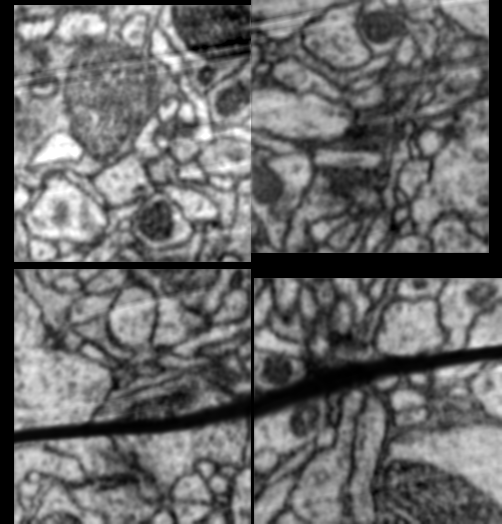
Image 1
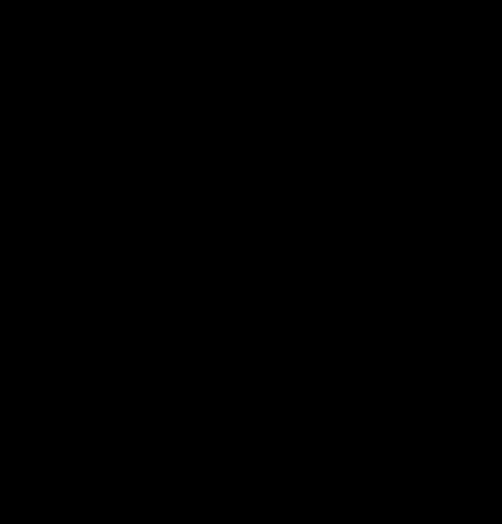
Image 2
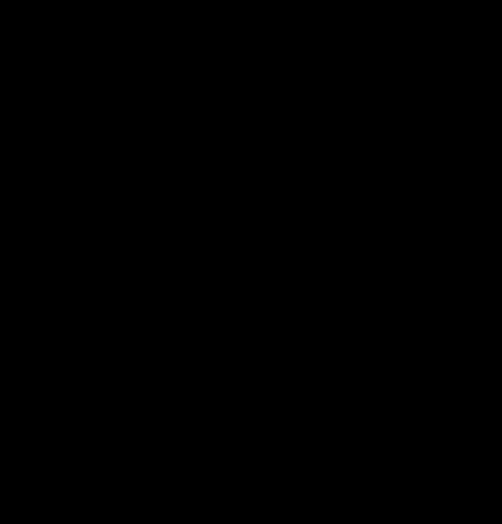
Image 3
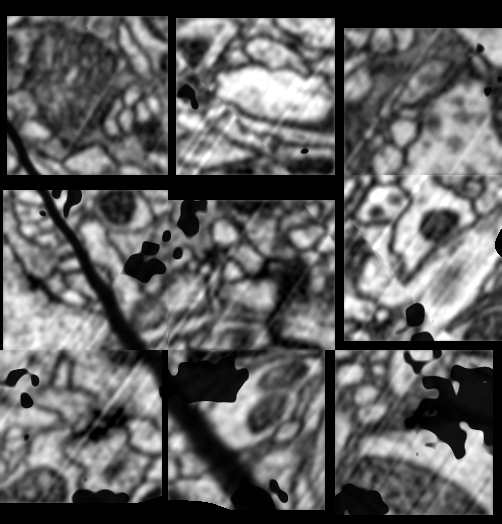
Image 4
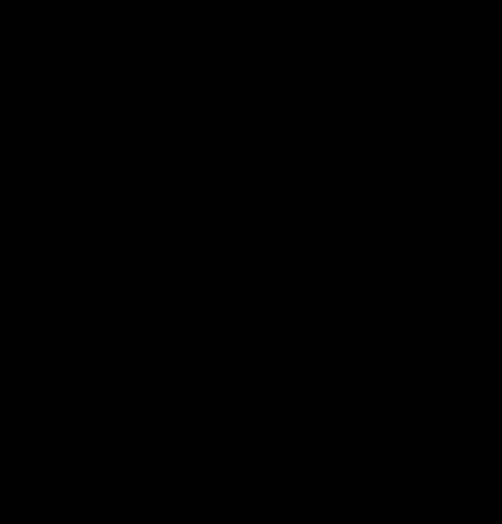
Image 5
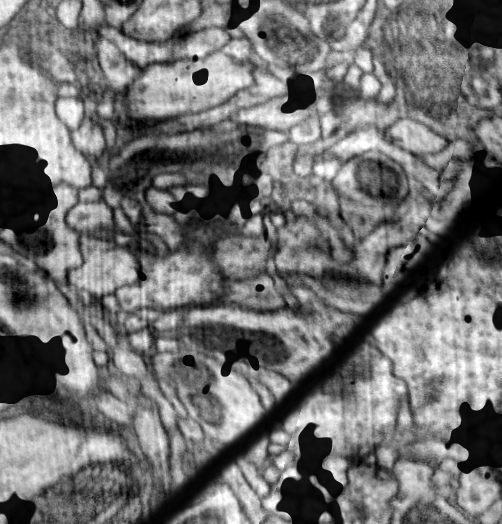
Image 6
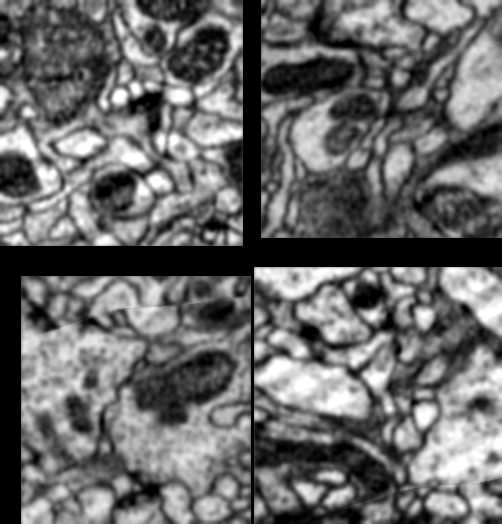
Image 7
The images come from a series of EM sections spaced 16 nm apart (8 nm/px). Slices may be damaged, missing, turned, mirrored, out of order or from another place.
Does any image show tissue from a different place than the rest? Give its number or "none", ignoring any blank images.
none

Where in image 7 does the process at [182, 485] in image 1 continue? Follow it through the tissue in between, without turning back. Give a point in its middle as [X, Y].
[212, 508]

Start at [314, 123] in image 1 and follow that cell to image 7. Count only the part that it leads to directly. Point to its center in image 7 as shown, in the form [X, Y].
[334, 392]

